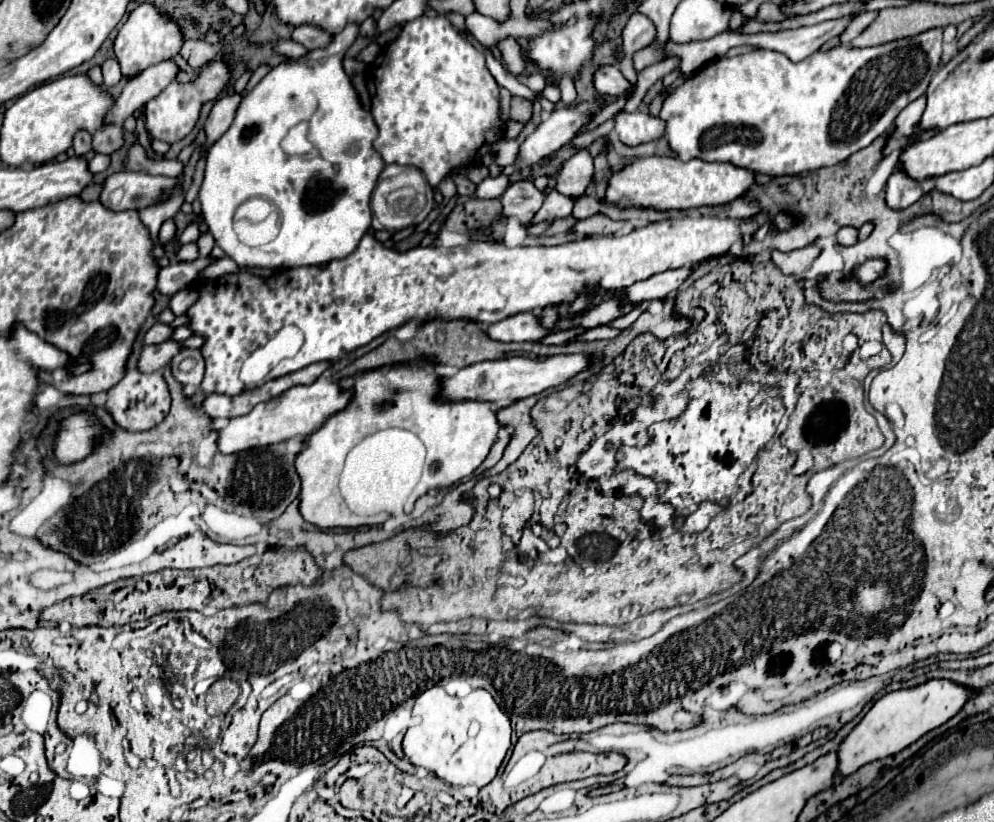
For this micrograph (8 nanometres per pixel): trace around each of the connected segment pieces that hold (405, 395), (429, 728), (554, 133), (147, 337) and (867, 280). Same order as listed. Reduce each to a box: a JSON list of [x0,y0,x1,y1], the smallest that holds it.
[[294,358,502,528],[402,686,510,788],[514,100,602,178],[144,324,172,344],[850,258,888,286]]

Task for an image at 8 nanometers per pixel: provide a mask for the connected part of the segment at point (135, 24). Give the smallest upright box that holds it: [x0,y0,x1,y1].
[114,2,194,78]

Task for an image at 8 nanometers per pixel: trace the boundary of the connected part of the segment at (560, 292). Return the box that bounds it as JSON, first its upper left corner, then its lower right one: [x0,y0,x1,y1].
[186,216,760,396]

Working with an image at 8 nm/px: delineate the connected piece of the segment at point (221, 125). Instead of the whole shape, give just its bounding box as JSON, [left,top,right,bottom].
[200,94,242,156]

